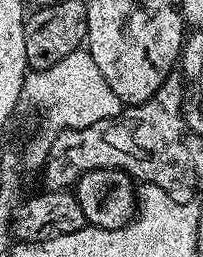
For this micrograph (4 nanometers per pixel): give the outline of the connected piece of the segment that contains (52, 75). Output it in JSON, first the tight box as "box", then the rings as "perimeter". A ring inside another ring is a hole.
{"box":[22,50,122,127],"perimeter":[[[77,50],[66,54],[62,62],[54,62],[41,72],[32,70],[24,78],[24,91],[22,93],[23,103],[29,104],[32,108],[41,108],[42,111],[48,112],[47,119],[56,126],[79,126],[88,127],[98,120],[110,119],[122,111],[122,96],[115,92],[108,84],[103,70],[94,62],[94,58],[87,50]]]}

